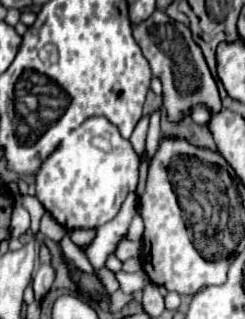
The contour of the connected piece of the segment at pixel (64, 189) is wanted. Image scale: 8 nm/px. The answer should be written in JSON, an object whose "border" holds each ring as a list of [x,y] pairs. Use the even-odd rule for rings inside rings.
{"border":[[[93,116],[73,130],[35,176],[39,202],[65,228],[99,228],[113,220],[125,196],[137,188],[137,180],[139,158],[131,142],[101,116]]]}

